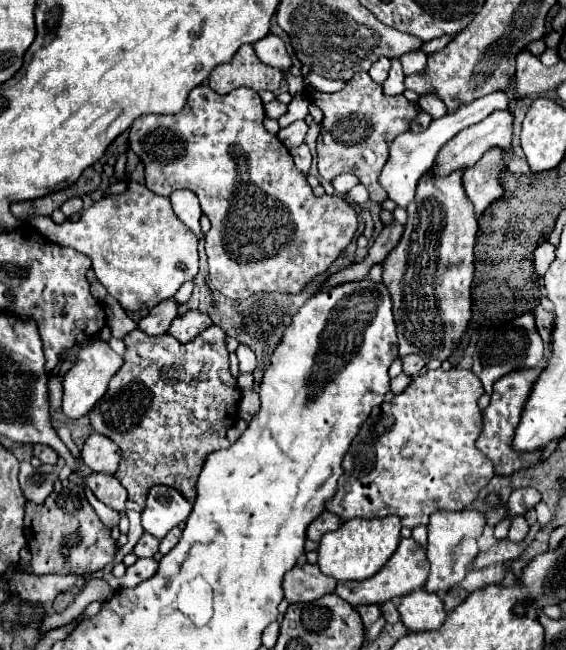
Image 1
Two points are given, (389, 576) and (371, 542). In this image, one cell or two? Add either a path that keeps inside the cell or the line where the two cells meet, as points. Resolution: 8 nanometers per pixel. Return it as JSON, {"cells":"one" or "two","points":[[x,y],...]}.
{"cells":"two","points":[[337,581],[358,582],[372,578],[387,564],[402,539]]}

